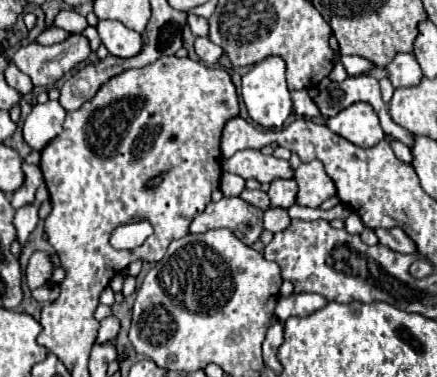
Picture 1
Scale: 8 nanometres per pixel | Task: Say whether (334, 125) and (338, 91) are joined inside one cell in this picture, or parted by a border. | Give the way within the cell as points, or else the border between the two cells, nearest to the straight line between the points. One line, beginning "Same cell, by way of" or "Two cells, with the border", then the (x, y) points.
Two cells, with the border (326, 119), (336, 116), (341, 110), (355, 102), (366, 102), (375, 109), (386, 137)

